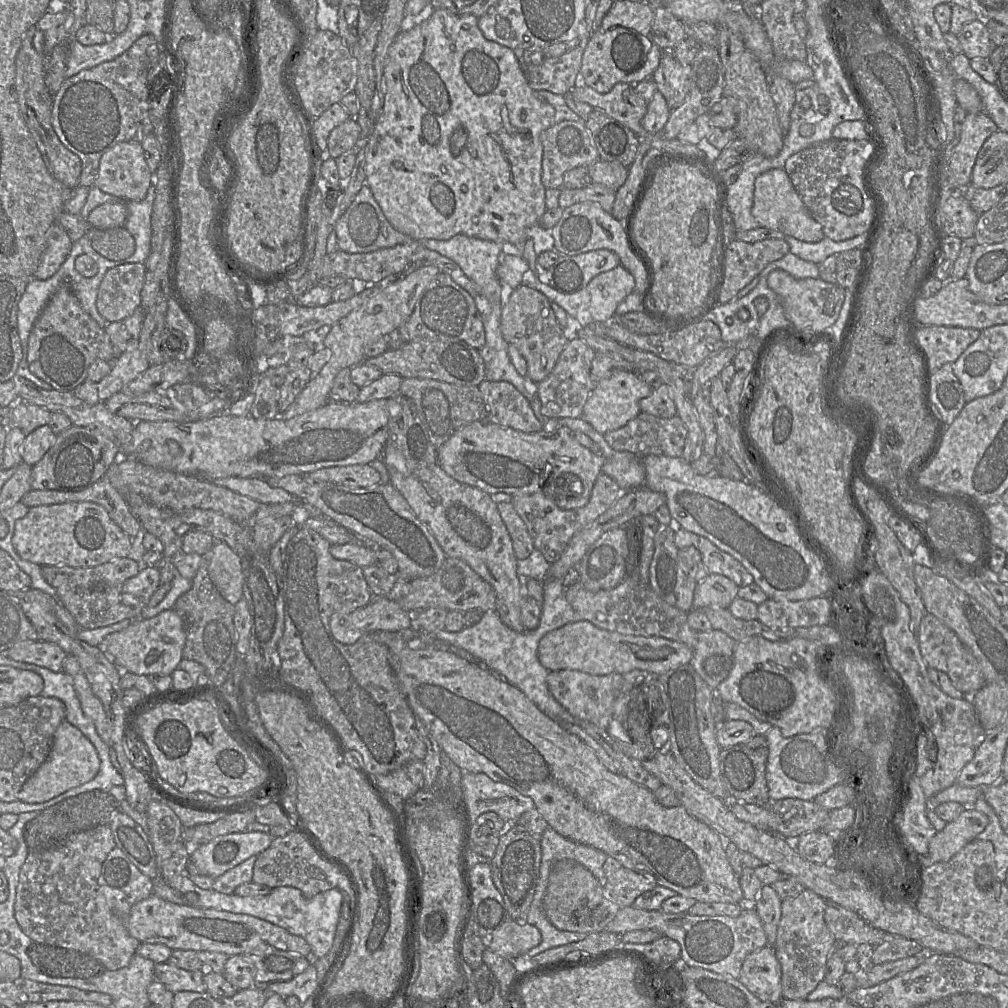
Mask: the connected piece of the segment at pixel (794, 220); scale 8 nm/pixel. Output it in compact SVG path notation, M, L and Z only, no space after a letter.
M784 169L768 170L755 179L751 214L759 227L780 231L800 241L816 243L825 237L822 226L813 219Z

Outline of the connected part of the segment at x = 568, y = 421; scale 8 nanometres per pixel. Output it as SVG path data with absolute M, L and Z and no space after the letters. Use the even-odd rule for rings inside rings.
M583 417L549 419L542 429L552 431L565 426L571 431L580 431L590 437L599 447L605 462L602 472L611 477L622 491L636 489L645 485L645 467L642 456L629 451L614 450ZM557 420L557 421L556 421Z

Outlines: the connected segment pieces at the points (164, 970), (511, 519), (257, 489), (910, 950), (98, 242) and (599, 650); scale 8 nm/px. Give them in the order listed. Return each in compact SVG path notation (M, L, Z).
M164 962L155 964L154 974L155 979L173 993L207 991L207 987L203 982L204 972L201 970L187 971L169 962Z
M499 502L497 508L511 537L516 558L519 560L529 557L534 549L533 539L514 505L512 502Z
M201 477L207 480L212 481L215 485L228 488L240 495L249 497L255 501L258 501L260 503L285 503L285 502L300 502L301 500L296 497L294 494L291 494L290 492L286 491L283 488L280 487L272 487L267 483L267 480L265 478L243 478L243 477L227 477L227 478L216 478L216 479L209 479L206 477Z
M892 935L869 952L870 966L896 961L917 954L926 954L925 949L917 941Z
M91 226L85 235L94 250L109 260L124 260L135 252L135 240L125 227L97 229Z
M586 620L568 623L544 635L538 644L538 659L549 671L577 670L591 675L625 674L634 669L659 676L688 664L692 650L684 643L659 636L635 636L601 629Z

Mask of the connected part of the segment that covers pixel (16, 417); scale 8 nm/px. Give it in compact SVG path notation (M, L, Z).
M17 401L11 405L11 413L6 425L8 428L19 428L28 435L35 429L49 424L52 413L43 407Z

